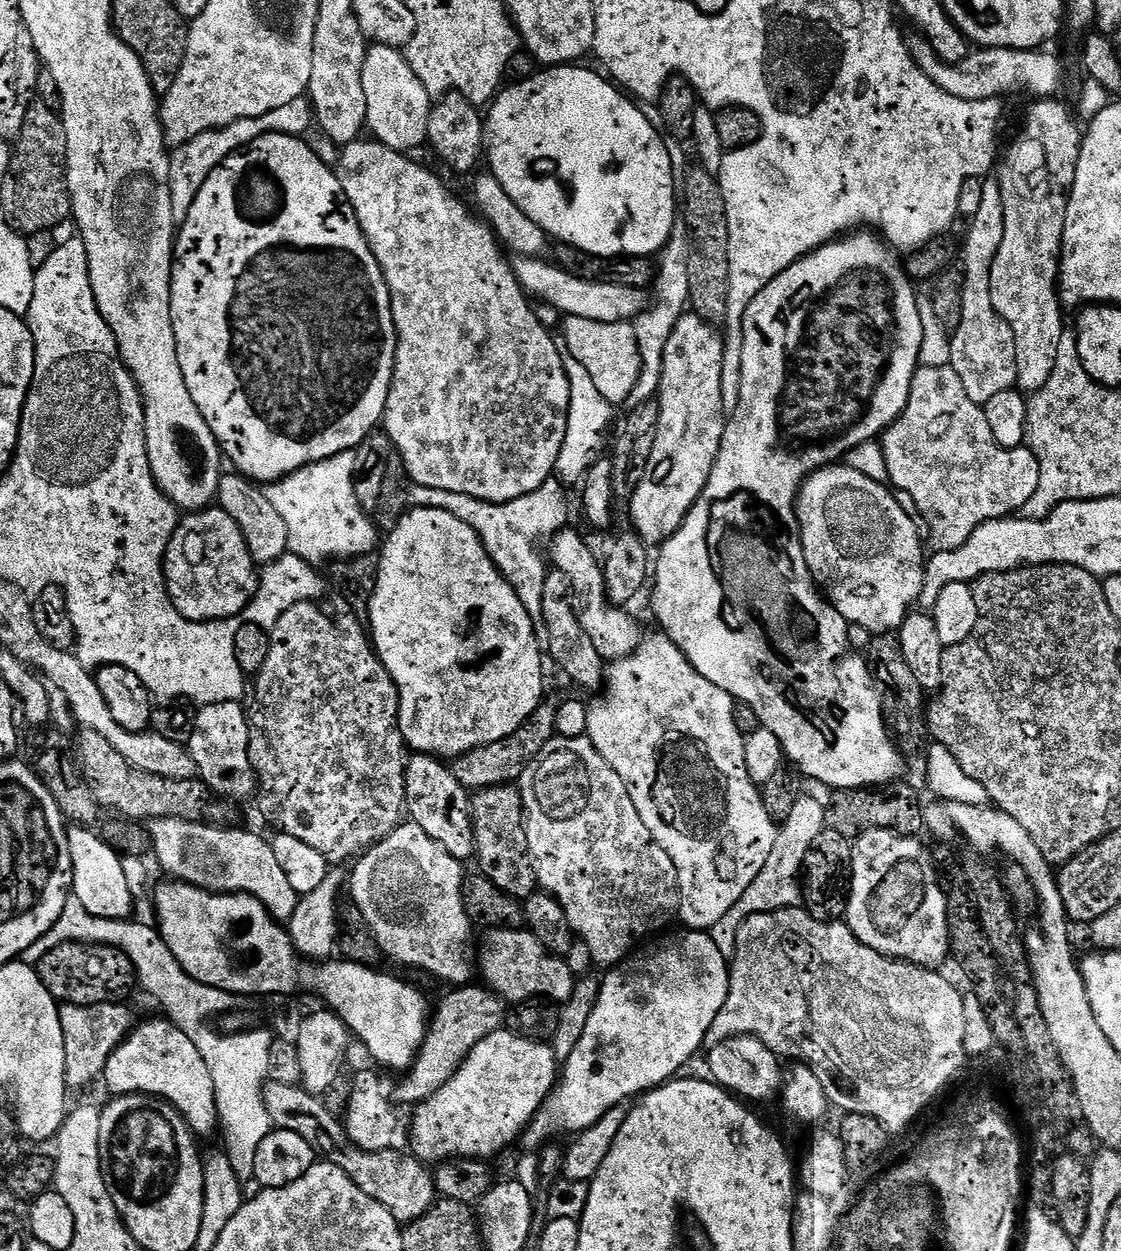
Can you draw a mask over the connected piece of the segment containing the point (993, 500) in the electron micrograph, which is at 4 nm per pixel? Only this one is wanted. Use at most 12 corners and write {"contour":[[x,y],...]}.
{"contour":[[955,367],[916,373],[882,437],[936,552],[1034,498]]}

